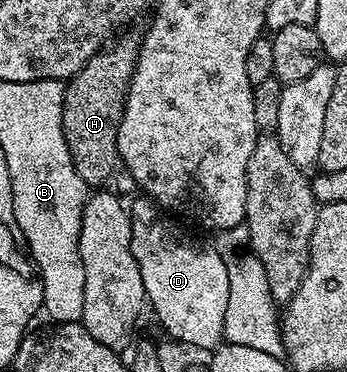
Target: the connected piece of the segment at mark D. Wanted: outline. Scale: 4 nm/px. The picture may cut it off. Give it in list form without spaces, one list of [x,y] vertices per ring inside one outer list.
[[[146,196],[129,207],[130,248],[142,273],[145,299],[153,308],[165,332],[194,348],[210,350],[224,339],[226,309],[230,298],[230,278],[219,249],[184,232],[162,218],[161,209]]]

